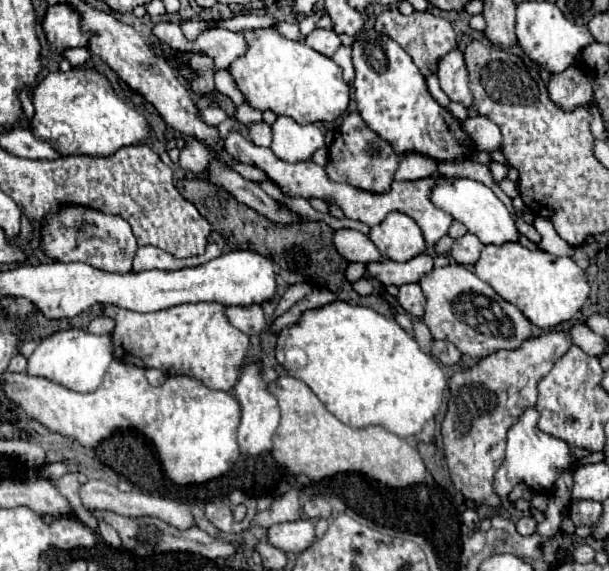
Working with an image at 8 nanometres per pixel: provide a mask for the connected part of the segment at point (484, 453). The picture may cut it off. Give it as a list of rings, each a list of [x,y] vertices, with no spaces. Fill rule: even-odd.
[[[563,330],[525,340],[517,350],[497,350],[475,366],[463,368],[449,378],[447,412],[441,422],[445,460],[453,486],[469,500],[499,510],[501,498],[493,490],[497,466],[505,460],[505,438],[509,426],[537,402],[537,382],[569,350],[571,338]]]

